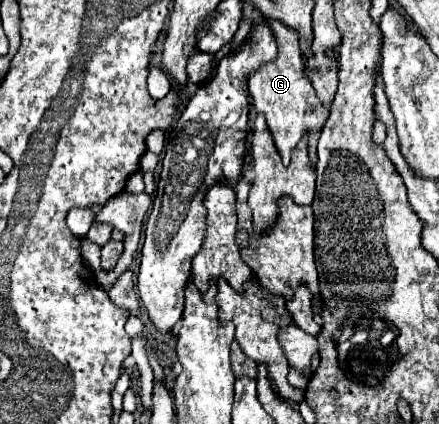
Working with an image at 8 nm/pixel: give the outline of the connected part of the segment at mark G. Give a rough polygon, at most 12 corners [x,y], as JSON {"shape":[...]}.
{"shape":[[269,20],[279,54],[249,76],[281,160],[309,138],[317,162],[329,108],[305,78],[299,36]]}

